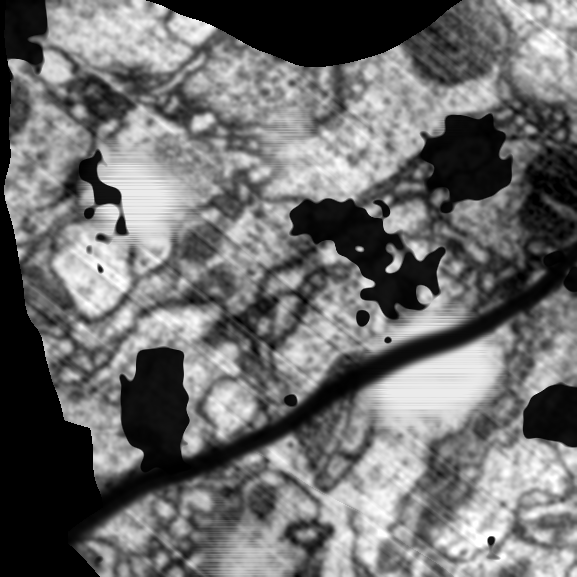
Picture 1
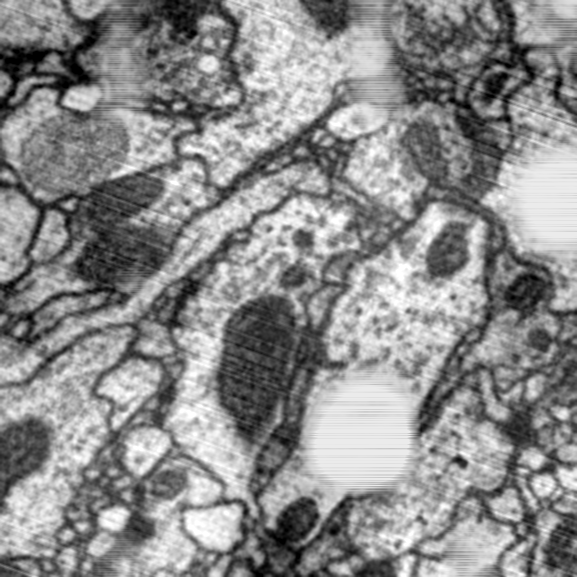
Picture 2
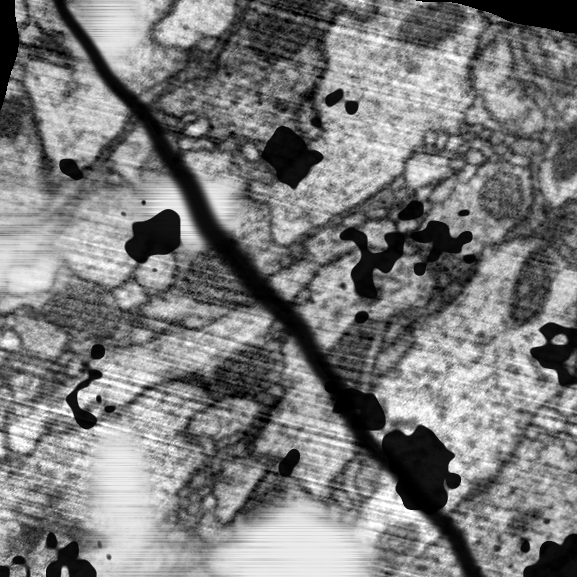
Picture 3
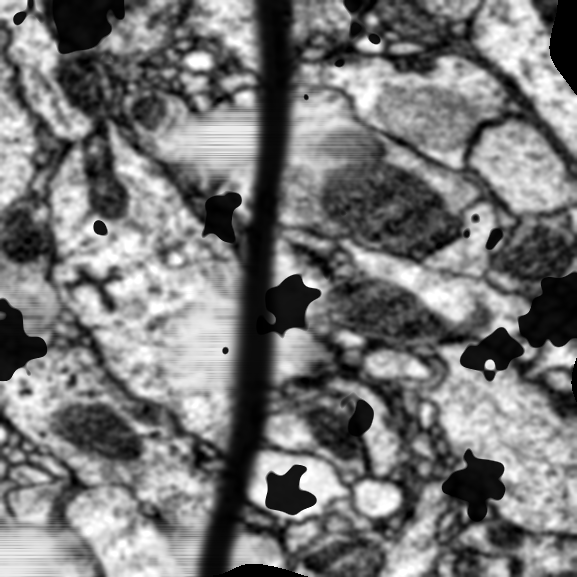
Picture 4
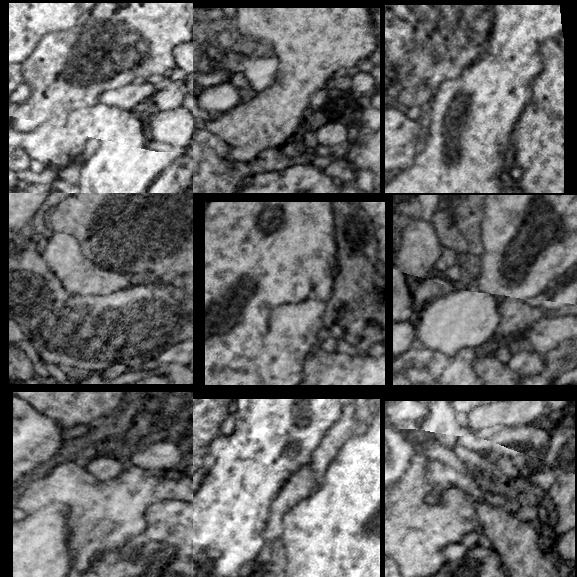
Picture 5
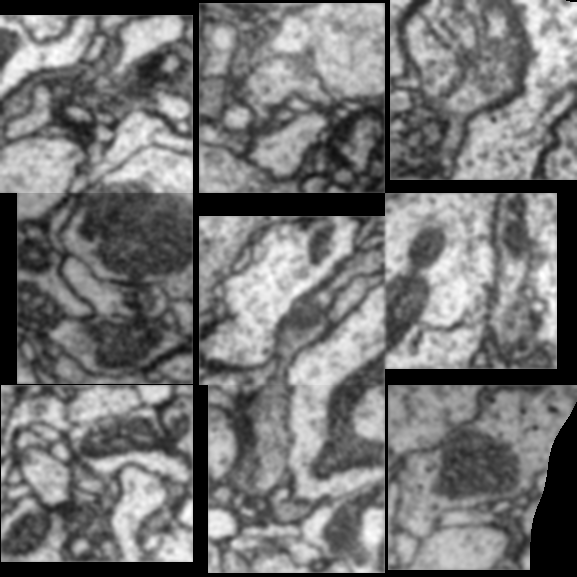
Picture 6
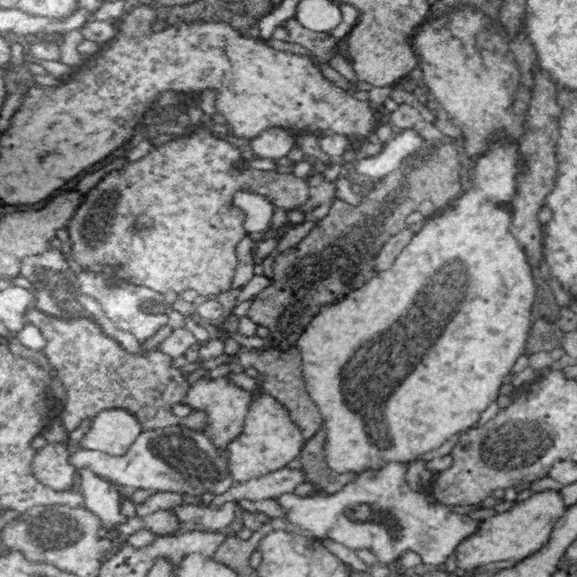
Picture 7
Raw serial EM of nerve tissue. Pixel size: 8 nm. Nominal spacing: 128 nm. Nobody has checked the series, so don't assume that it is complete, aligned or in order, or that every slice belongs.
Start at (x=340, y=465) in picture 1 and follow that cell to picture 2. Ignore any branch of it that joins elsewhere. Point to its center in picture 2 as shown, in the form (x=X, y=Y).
(x=274, y=455)

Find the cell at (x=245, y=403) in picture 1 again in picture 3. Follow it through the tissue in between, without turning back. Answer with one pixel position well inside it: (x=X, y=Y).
(x=227, y=417)

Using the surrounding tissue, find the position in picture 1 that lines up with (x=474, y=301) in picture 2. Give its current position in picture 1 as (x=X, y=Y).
(x=543, y=309)

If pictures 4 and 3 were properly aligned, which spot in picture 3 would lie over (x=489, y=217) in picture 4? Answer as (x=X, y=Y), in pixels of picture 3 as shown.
(x=144, y=271)

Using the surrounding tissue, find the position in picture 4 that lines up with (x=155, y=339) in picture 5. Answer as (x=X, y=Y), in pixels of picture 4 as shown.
(x=378, y=318)

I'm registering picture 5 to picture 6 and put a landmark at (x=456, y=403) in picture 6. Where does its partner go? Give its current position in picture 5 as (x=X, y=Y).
(x=282, y=373)

